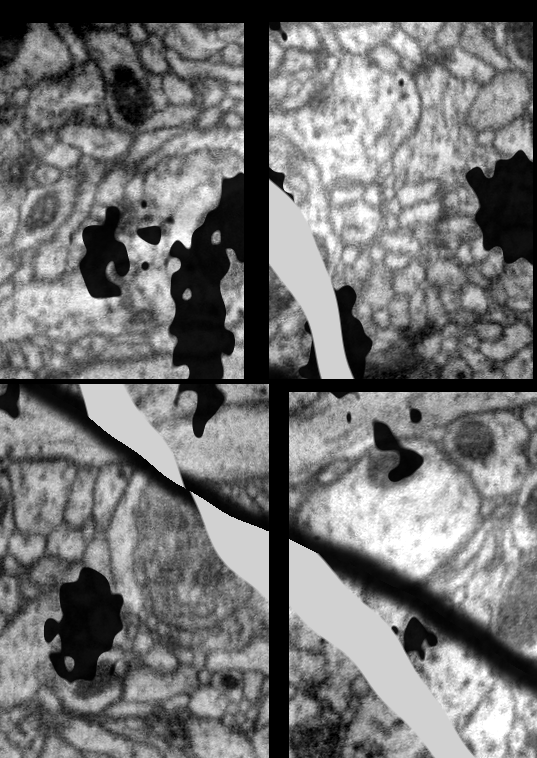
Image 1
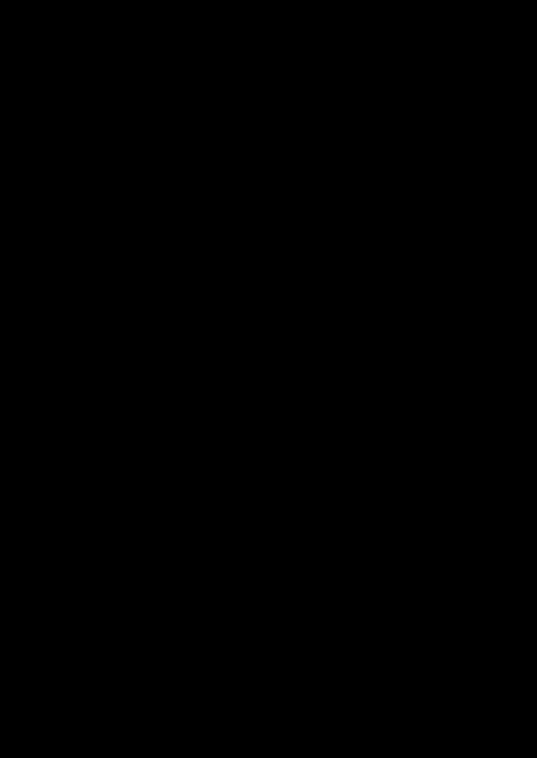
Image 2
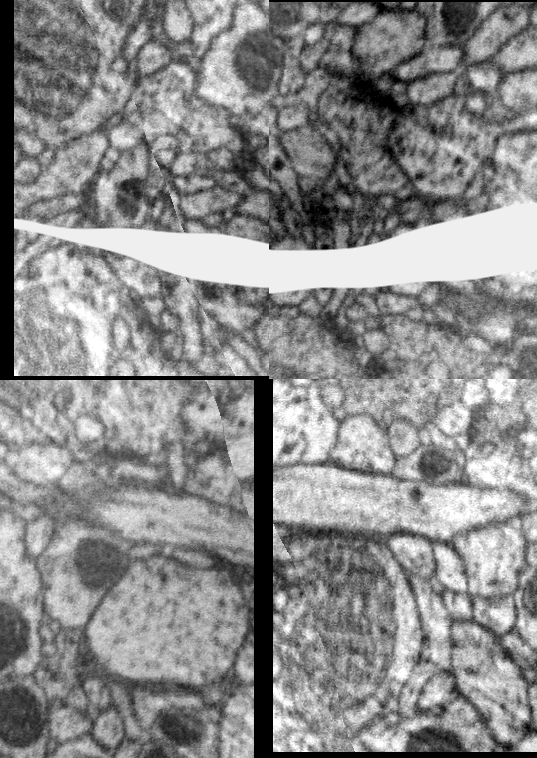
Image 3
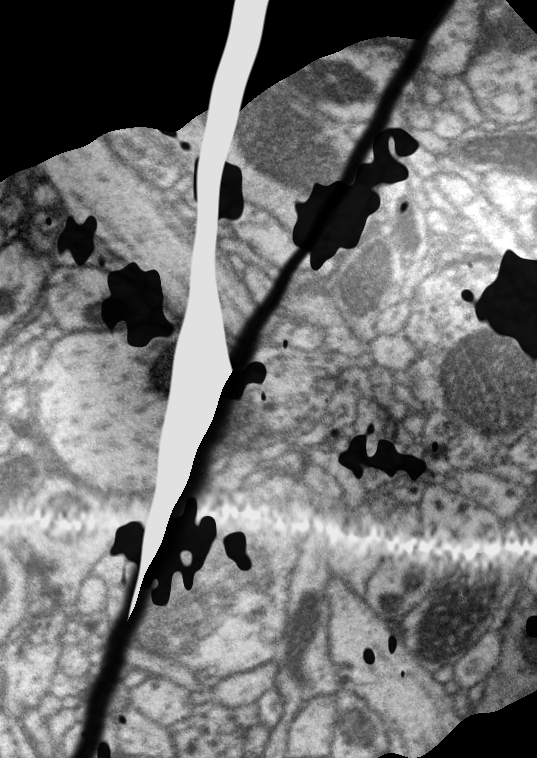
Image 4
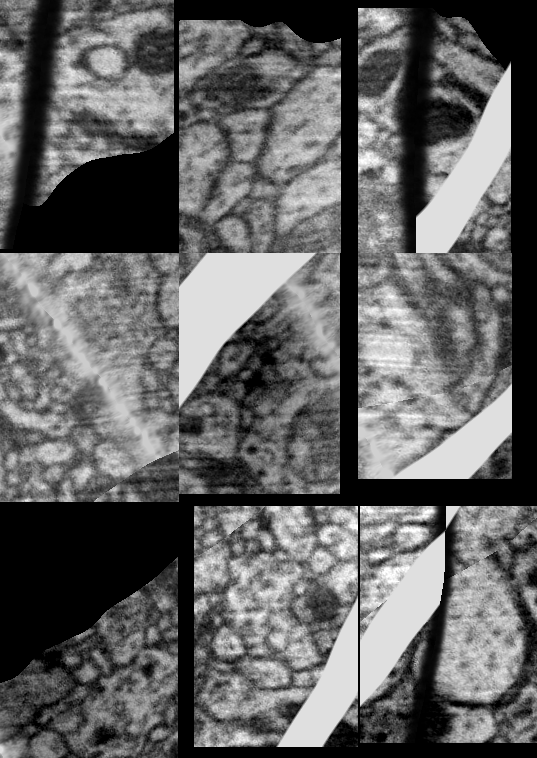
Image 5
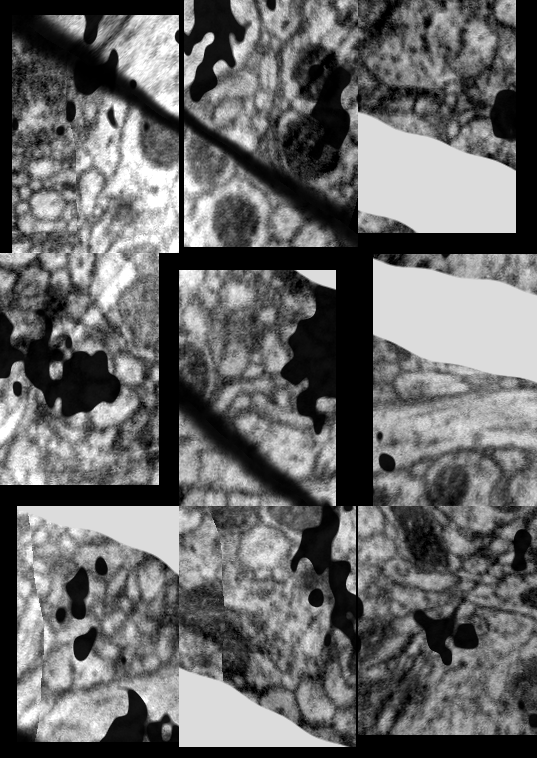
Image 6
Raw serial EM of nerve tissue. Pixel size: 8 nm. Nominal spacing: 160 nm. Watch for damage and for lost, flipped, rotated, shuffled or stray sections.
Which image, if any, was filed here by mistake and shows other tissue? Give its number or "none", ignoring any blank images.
none

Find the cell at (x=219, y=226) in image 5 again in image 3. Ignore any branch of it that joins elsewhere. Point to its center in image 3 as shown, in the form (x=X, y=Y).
(x=415, y=554)

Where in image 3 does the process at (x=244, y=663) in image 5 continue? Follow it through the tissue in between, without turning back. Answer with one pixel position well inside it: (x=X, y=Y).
(x=134, y=128)

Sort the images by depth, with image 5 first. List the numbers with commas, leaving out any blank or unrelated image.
5, 3, 1, 6, 4

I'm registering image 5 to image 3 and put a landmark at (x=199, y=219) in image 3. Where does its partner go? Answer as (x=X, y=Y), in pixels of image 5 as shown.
(x=347, y=532)

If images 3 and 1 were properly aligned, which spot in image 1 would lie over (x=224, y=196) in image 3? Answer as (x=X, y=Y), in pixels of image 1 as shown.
(x=18, y=176)

